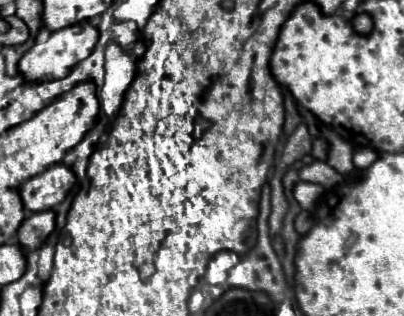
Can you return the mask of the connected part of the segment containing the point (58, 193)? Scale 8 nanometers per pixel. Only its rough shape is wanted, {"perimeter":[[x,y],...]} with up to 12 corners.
{"perimeter":[[65,164],[29,178],[19,196],[29,212],[53,210],[75,184]]}

